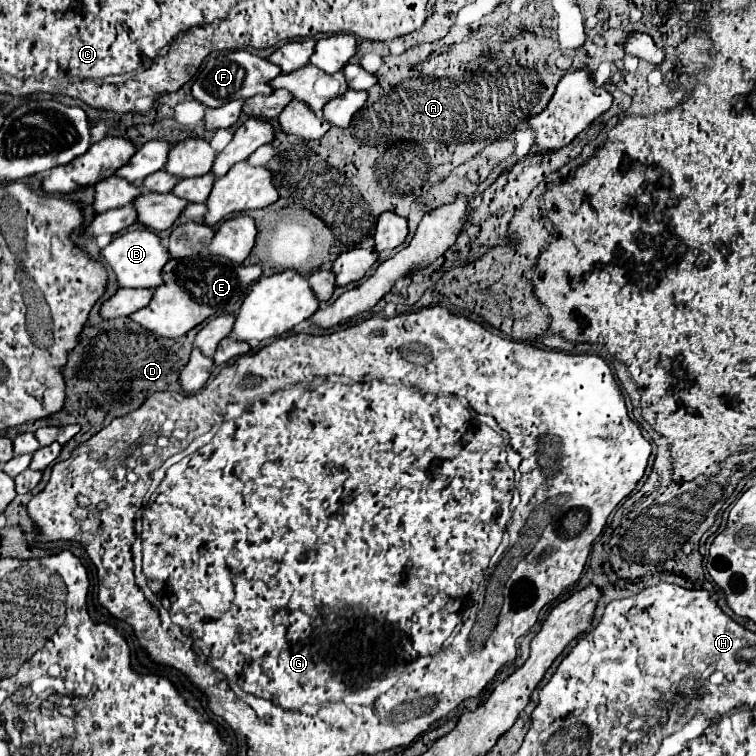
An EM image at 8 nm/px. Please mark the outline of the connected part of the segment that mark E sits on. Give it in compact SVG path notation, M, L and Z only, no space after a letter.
M202 254L198 258L172 258L162 268L164 284L154 290L146 308L130 314L130 320L158 336L178 338L214 314L230 314L232 308L246 296L248 286L256 282L260 274L260 266L234 264L224 256Z

